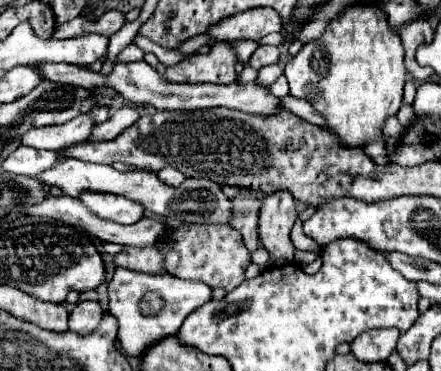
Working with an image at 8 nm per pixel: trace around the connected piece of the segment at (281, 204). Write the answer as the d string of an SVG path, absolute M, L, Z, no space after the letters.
M271 192L265 194L259 208L259 238L263 246L271 252L269 266L277 264L291 264L295 246L291 242L291 228L297 220L295 198L285 192Z

